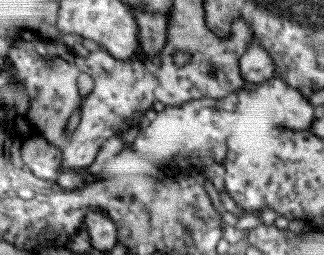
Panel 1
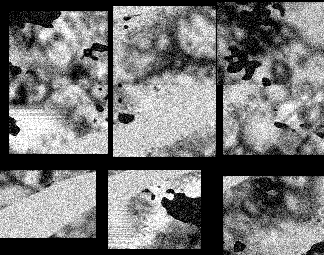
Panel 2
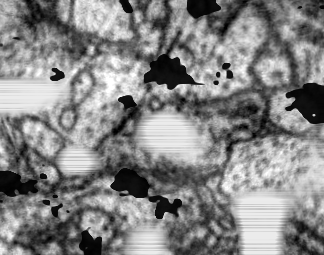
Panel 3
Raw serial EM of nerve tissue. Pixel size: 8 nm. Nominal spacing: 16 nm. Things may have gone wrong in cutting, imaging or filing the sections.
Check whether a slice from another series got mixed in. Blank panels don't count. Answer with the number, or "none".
none

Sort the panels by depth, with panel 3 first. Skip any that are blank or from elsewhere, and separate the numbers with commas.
3, 1, 2

